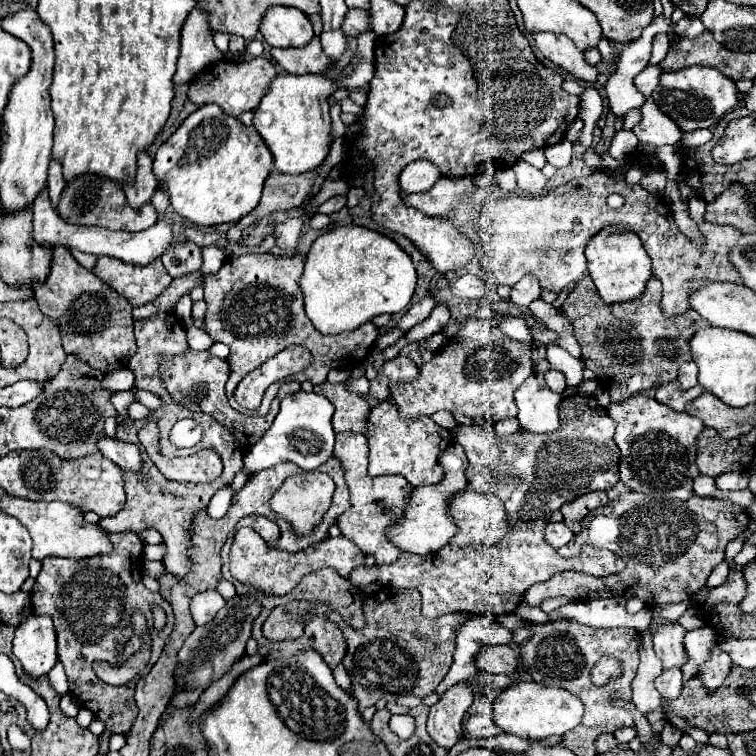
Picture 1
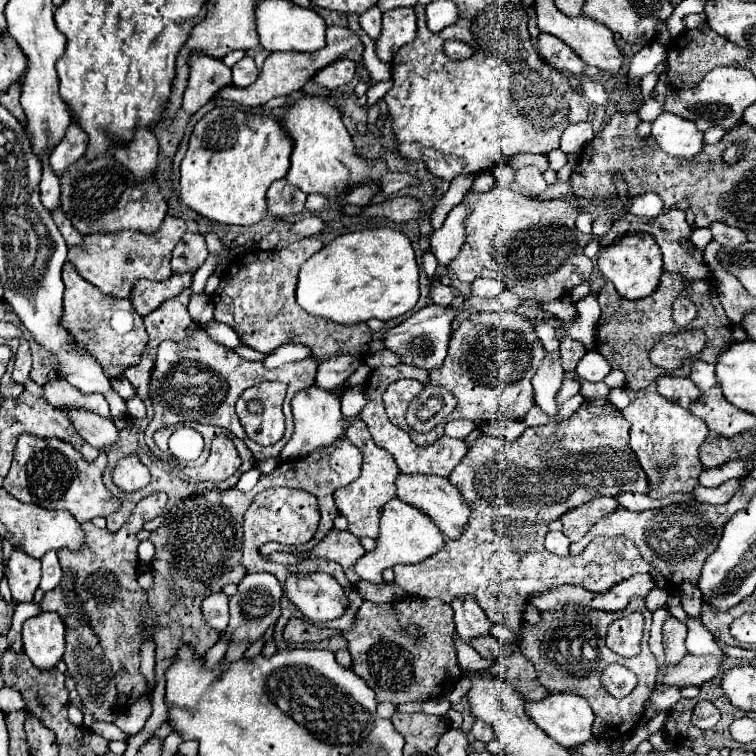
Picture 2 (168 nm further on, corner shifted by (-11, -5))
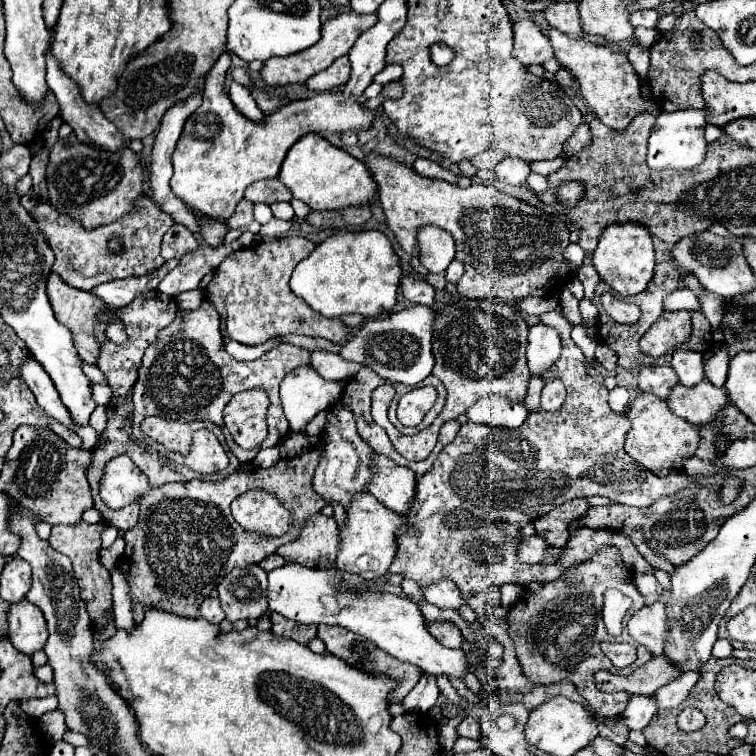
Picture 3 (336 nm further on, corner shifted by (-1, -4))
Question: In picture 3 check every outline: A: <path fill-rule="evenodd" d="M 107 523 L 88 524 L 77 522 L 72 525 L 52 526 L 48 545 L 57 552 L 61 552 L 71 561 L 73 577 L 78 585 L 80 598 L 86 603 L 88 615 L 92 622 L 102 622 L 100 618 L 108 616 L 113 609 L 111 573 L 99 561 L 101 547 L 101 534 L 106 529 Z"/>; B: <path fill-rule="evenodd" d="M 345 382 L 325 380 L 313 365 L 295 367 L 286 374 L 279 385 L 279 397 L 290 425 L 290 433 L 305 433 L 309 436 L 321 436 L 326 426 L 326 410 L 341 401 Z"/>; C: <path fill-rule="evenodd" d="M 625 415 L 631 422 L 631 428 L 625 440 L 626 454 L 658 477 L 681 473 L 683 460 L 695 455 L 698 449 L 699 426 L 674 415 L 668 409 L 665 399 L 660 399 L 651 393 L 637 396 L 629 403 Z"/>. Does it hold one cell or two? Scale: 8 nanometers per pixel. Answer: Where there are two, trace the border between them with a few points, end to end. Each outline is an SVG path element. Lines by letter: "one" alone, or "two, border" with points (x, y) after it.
A: one
B: two, border (325, 410), (321, 410), (305, 426), (305, 432)
C: one

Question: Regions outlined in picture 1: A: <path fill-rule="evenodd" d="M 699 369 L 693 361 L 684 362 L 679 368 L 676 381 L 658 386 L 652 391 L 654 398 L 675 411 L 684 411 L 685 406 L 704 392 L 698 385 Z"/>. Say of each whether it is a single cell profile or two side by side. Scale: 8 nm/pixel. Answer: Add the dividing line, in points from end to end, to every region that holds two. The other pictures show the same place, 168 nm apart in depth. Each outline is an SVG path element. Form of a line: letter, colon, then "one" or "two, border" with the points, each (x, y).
A: two, border (676, 380), (682, 389), (698, 385)

